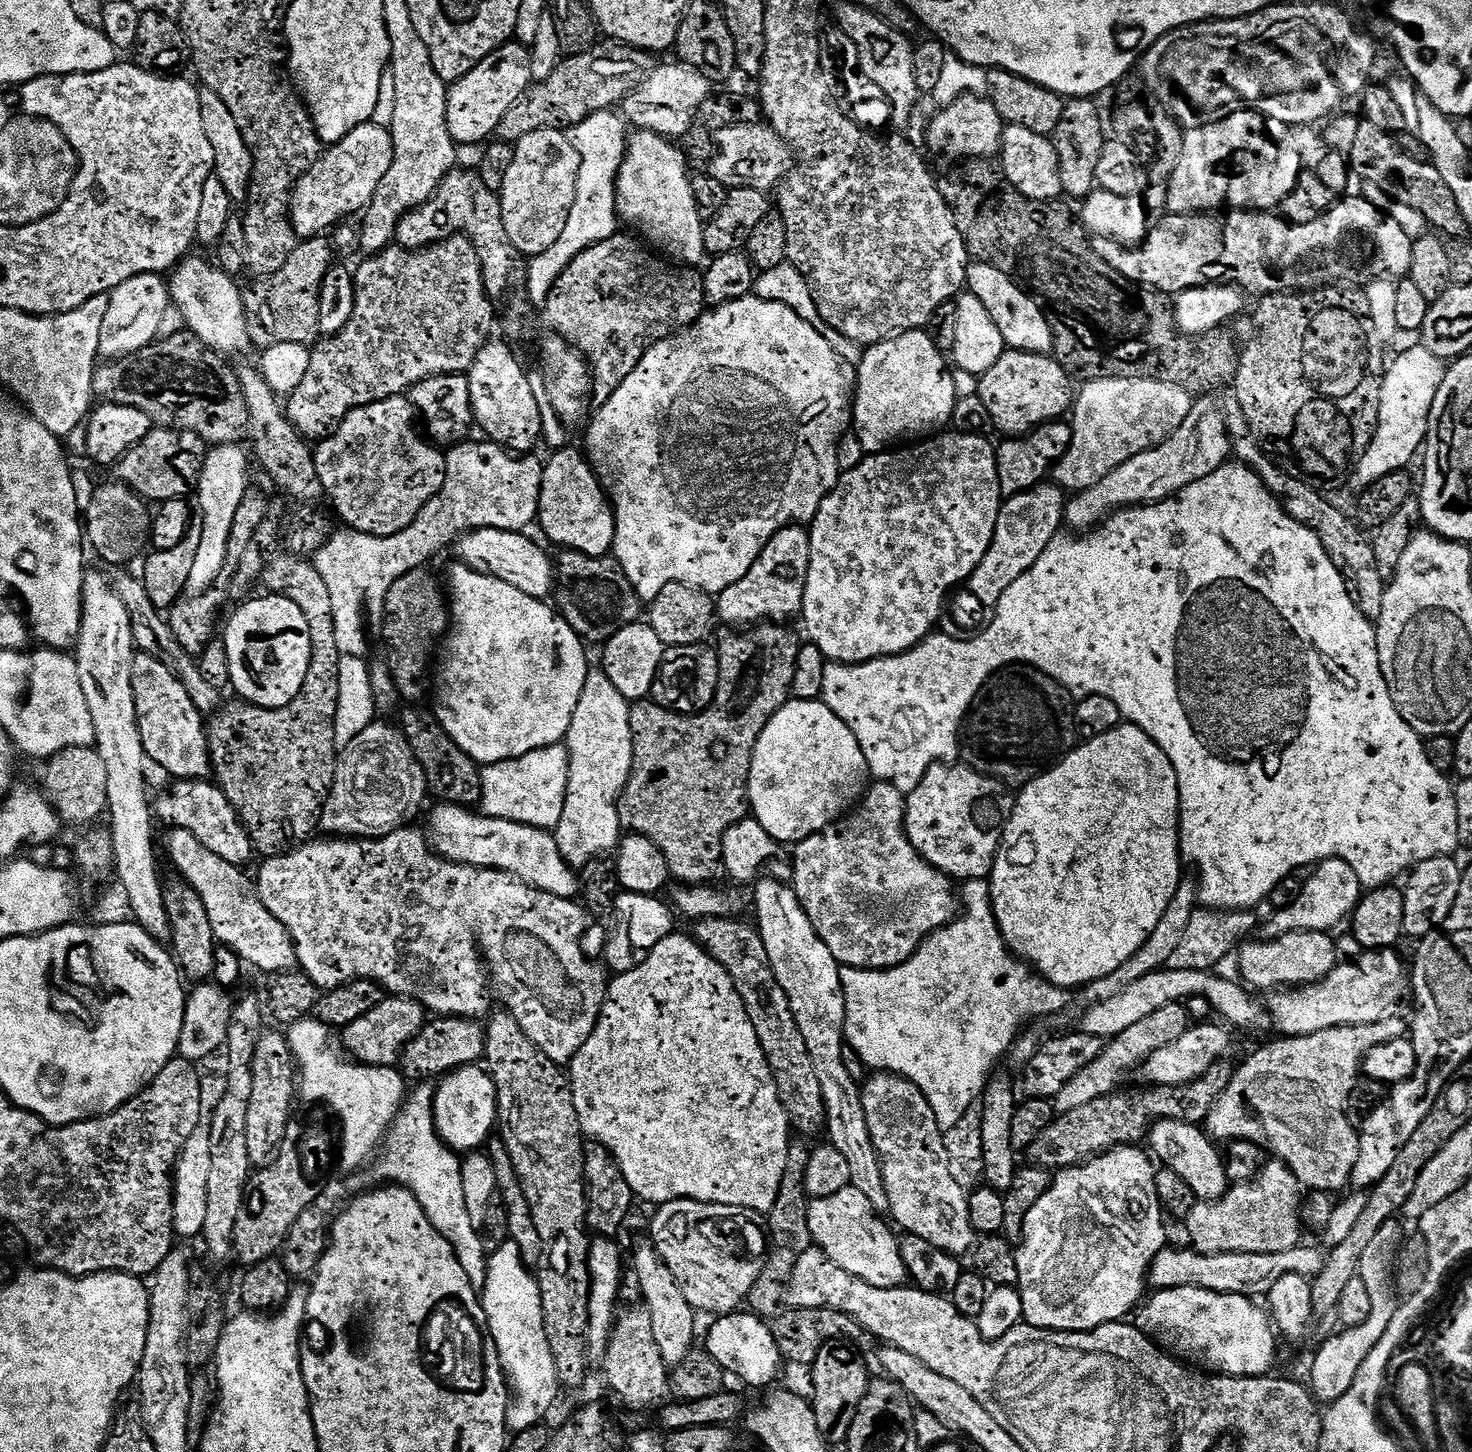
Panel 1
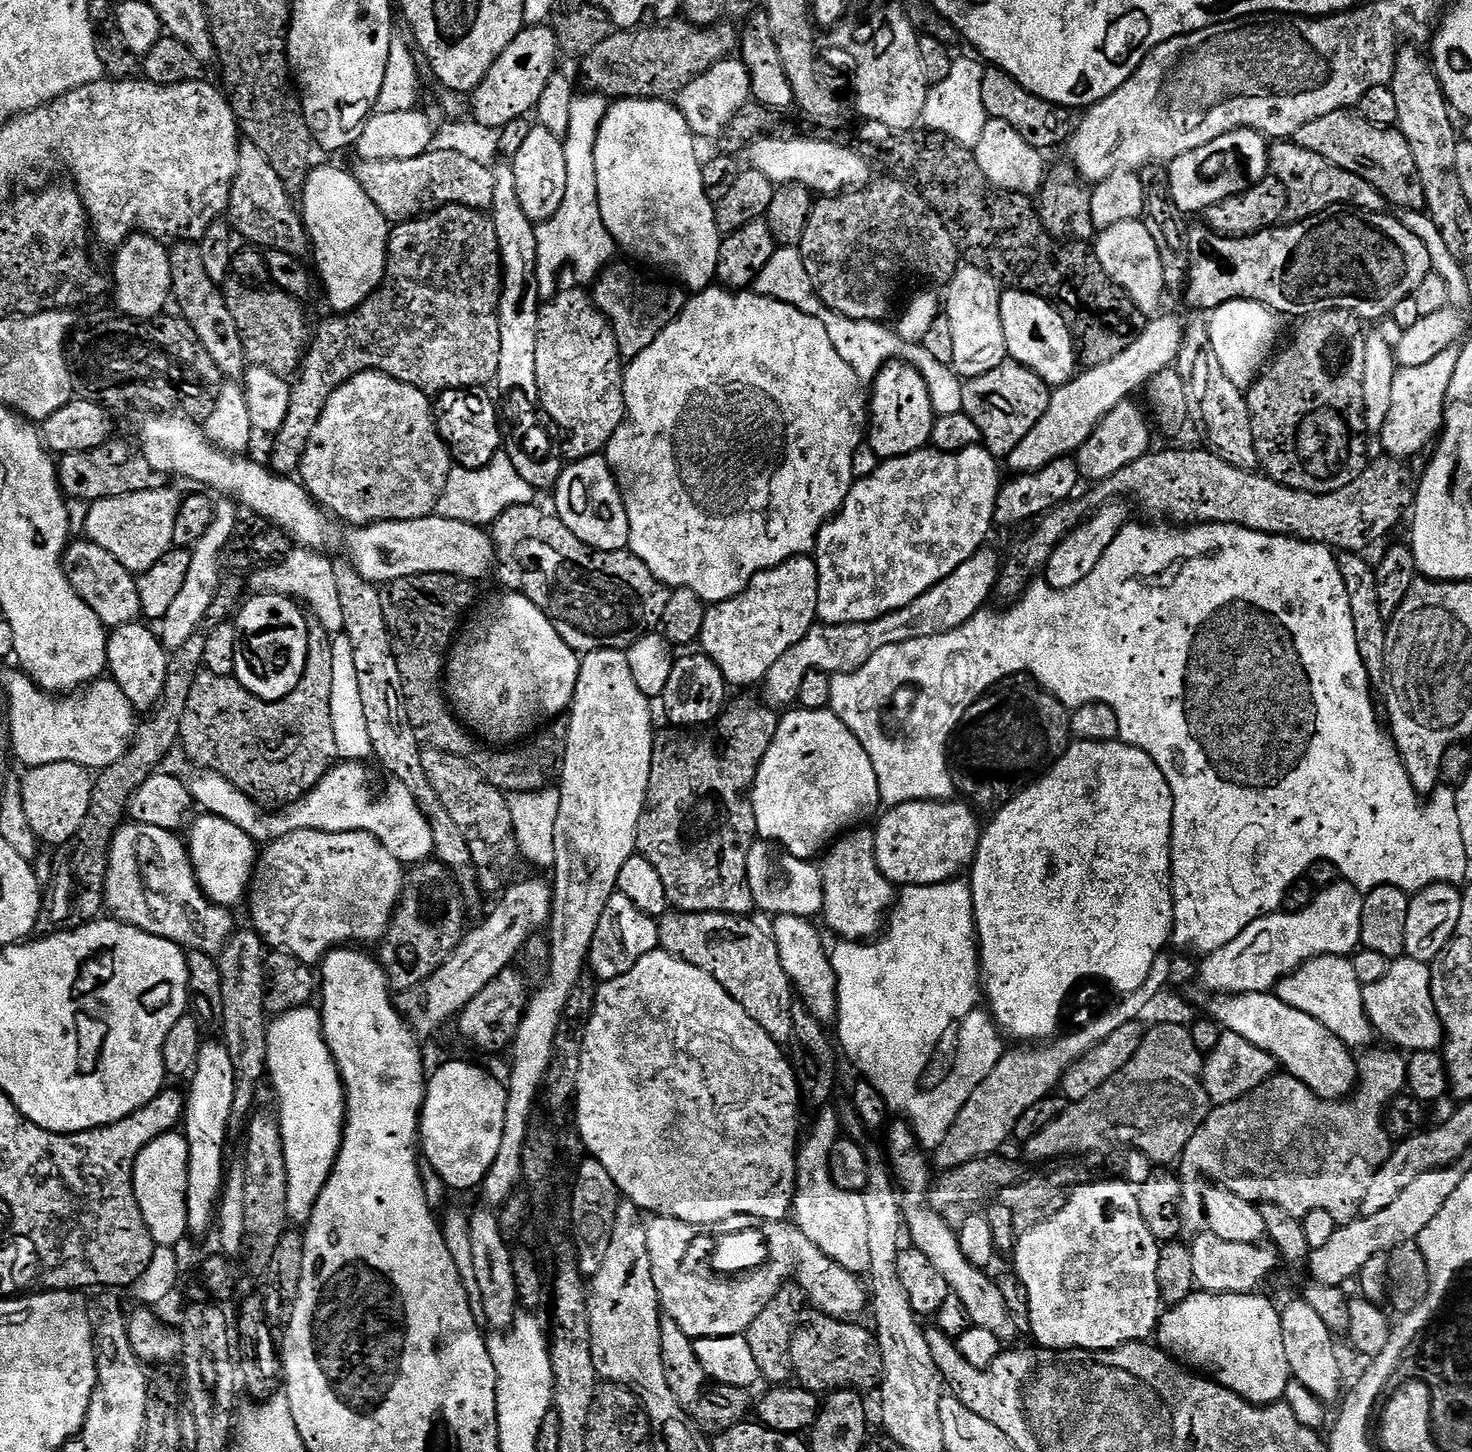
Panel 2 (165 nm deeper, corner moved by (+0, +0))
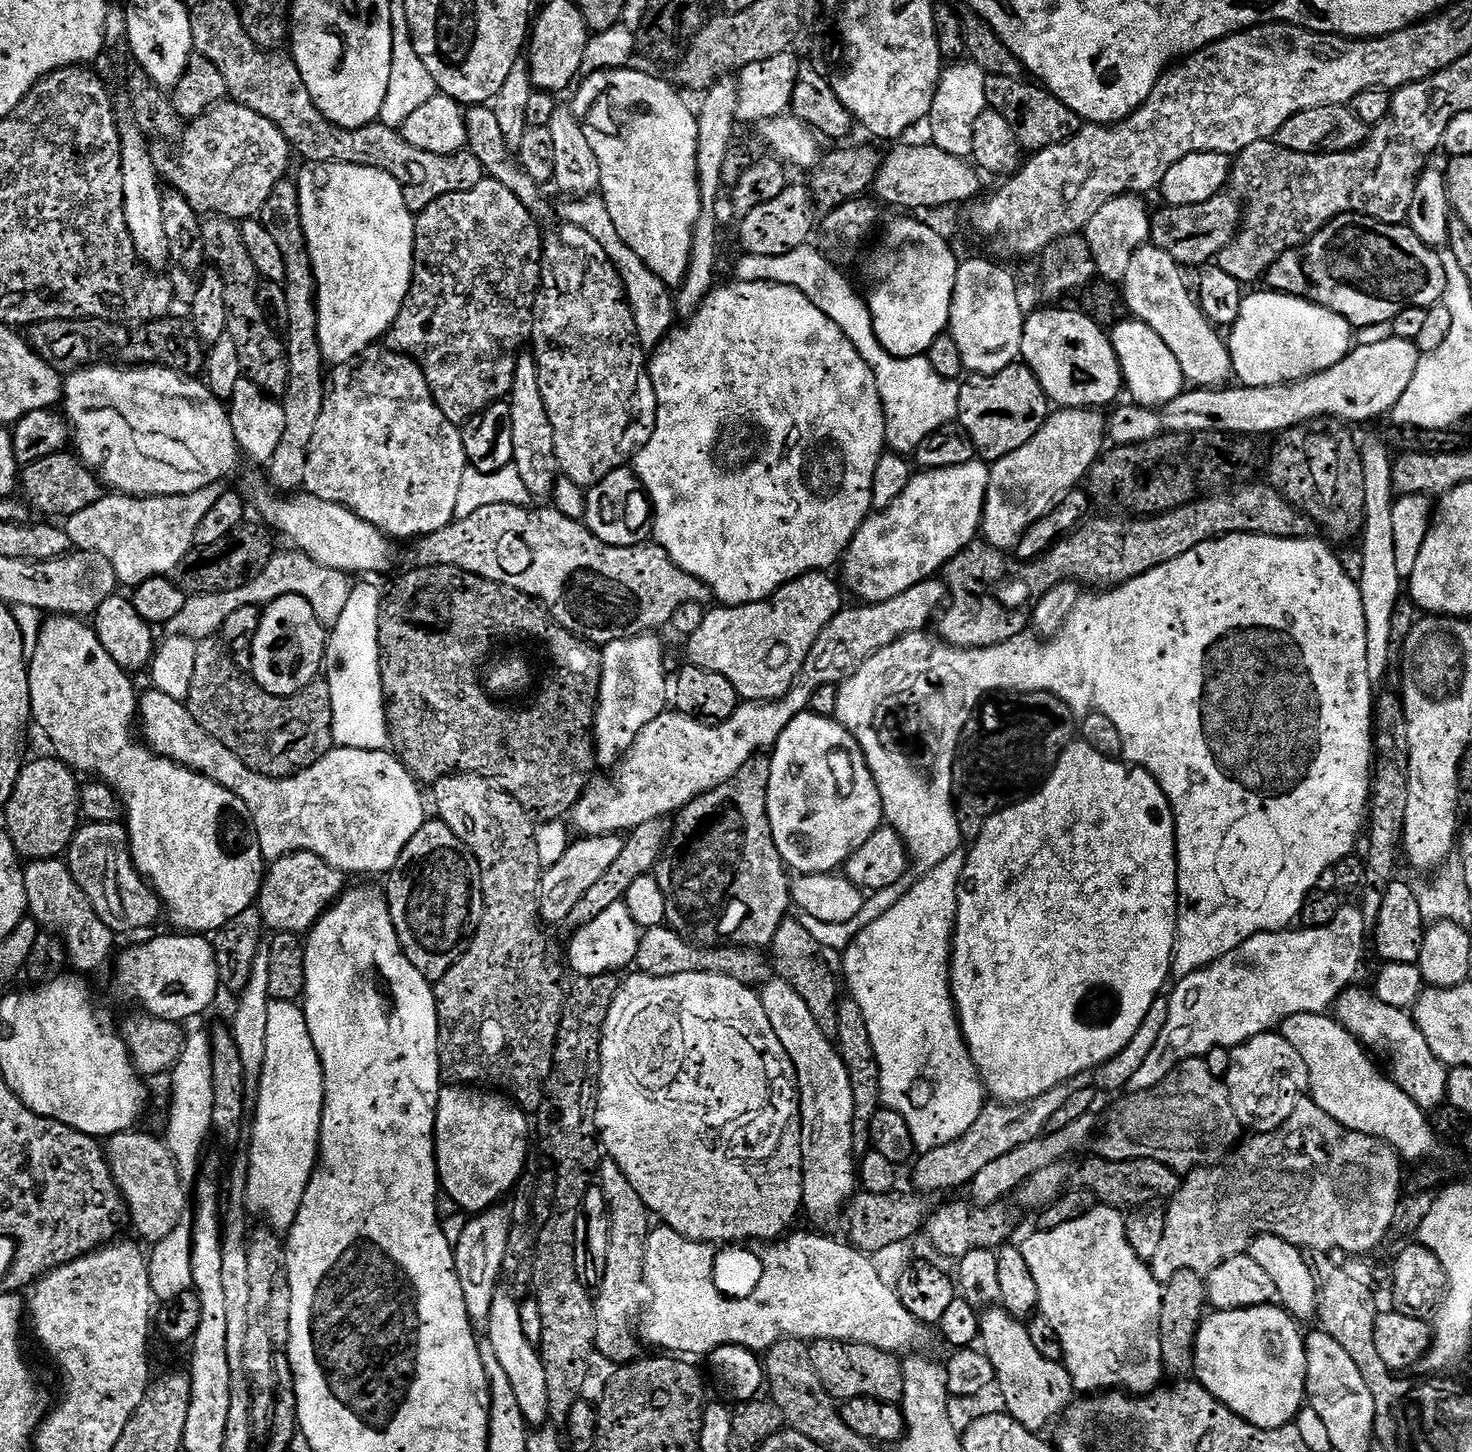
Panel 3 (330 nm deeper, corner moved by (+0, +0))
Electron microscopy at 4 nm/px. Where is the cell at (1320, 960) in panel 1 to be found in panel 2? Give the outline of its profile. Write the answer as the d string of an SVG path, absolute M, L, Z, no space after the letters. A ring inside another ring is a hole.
M1320 955L1310 959L1289 976L1285 976L1276 985L1274 992L1282 1002L1292 1009L1310 1015L1335 1037L1350 1048L1369 1047L1375 1039L1375 1031L1365 1014L1363 983L1349 957L1338 955Z

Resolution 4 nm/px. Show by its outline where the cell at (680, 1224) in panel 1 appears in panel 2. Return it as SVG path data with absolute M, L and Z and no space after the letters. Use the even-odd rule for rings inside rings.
M668 1216L653 1217L647 1225L646 1246L649 1247L651 1274L659 1294L661 1311L677 1322L679 1328L693 1340L747 1333L750 1323L766 1308L776 1290L793 1278L817 1311L836 1319L851 1317L854 1310L855 1273L838 1266L822 1253L793 1221L785 1219L767 1223L768 1258L761 1267L756 1271L725 1276L706 1262L685 1264L692 1248L694 1230L691 1225Z

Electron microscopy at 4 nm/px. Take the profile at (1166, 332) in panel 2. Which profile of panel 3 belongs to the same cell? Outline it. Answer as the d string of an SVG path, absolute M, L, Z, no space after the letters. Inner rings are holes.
M1060 408L1053 411L1043 426L1014 454L1006 454L1006 458L995 461L990 468L990 486L986 490L984 517L980 522L982 536L993 548L1001 550L1015 549L1024 531L1034 522L1041 520L1047 512L1052 511L1076 484L1085 479L1092 471L1093 464L1100 459L1106 444L1106 424L1103 419L1096 420L1097 413L1090 408Z

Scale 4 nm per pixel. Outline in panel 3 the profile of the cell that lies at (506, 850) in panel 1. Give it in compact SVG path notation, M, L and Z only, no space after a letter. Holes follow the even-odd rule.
M155 690L139 693L138 728L144 731L143 743L147 744L156 755L166 760L173 760L183 768L192 768L202 773L206 778L221 784L233 797L237 796L244 803L245 810L252 815L250 824L259 827L261 844L264 845L268 862L281 860L283 856L289 856L292 852L316 852L318 848L316 840L321 840L324 844L330 843L331 840L340 840L338 867L341 872L387 874L391 872L402 850L410 842L408 835L404 835L402 831L402 816L396 812L400 809L399 797L390 796L395 793L396 780L408 781L408 776L404 777L401 771L404 763L402 761L398 764L394 763L395 755L334 746L321 760L314 762L314 766L296 772L293 776L279 778L264 776L261 772L257 772L255 767L245 763L239 751L218 742L210 733L202 730L202 726L198 726L196 719L188 712L187 703Z

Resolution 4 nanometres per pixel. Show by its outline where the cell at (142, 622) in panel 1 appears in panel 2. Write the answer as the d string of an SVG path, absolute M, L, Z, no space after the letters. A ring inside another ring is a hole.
M81 538L80 541L69 543L64 550L64 573L68 576L70 586L74 586L75 592L79 594L83 601L98 616L107 629L120 628L123 625L137 623L141 617L141 599L138 597L137 577L133 573L126 570L126 566L122 566L122 562L118 562L118 558L114 558L114 554L110 554L110 550L102 550L102 546L92 543L87 538Z

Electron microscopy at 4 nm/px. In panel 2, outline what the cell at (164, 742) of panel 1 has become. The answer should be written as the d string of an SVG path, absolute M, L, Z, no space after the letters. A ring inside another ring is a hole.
M144 622L123 625L111 629L108 638L107 671L136 710L152 710L159 705L168 673L169 653L161 643L161 637L155 631L152 633L147 626Z

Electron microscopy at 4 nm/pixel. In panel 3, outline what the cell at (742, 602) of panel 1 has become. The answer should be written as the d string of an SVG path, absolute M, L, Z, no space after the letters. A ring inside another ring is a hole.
M809 574L781 588L766 600L736 607L716 606L705 611L704 621L687 637L688 656L693 665L705 668L714 674L722 674L736 687L736 695L744 702L763 702L782 698L790 690L794 678L799 674L804 659L810 654L818 634L837 614L837 605L832 605L832 596L824 587L828 580L824 574Z

